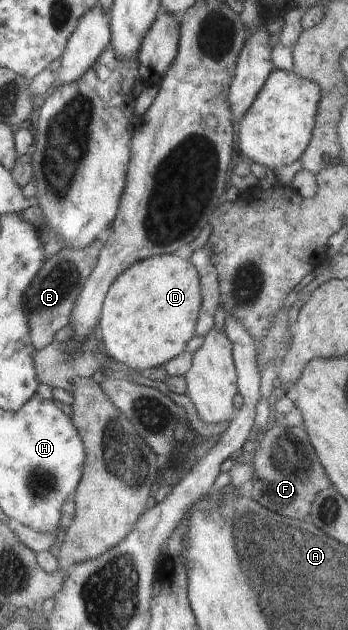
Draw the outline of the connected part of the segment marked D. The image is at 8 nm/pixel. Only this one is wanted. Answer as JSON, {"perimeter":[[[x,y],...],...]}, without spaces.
{"perimeter":[[[161,254],[129,266],[109,287],[99,316],[99,330],[105,354],[120,362],[124,370],[157,368],[185,351],[187,342],[195,335],[201,310],[201,282],[199,272],[187,259],[176,254]]]}

